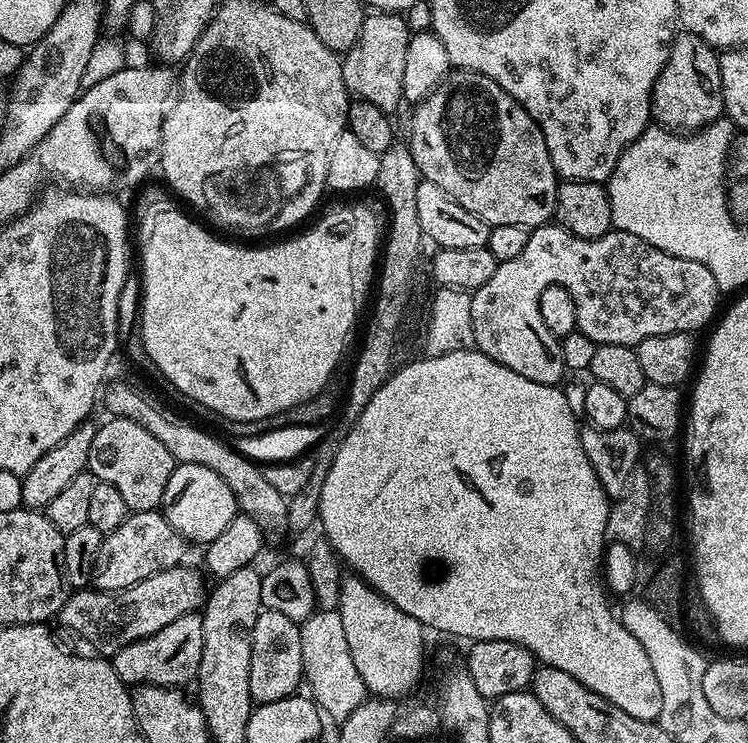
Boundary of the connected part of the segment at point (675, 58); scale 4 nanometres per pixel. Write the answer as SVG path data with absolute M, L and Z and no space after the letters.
M681 31L670 46L666 66L654 82L652 120L659 127L681 134L691 134L724 116L722 70L717 49L702 38Z

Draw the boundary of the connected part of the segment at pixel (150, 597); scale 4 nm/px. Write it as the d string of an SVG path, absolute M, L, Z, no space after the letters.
M184 567L155 572L150 574L150 578L142 578L142 582L122 590L98 592L95 587L89 586L73 591L65 599L58 617L59 623L77 632L92 647L89 649L95 650L101 657L111 658L118 650L122 650L122 646L130 646L130 642L158 634L158 630L162 630L162 626L170 626L174 618L182 618L182 614L203 609L206 599L205 573L199 567Z

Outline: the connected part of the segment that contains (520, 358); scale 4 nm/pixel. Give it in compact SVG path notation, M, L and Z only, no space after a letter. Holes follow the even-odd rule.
M543 224L529 231L526 246L515 258L499 261L486 286L472 293L470 322L474 322L476 348L494 358L494 362L514 370L514 374L530 378L530 382L559 385L562 373L562 365L557 359L560 342L550 330L546 330L542 314L538 314L538 298L542 298L542 290L551 284L561 284L570 290L570 298L574 298L578 310L577 329L597 345L635 346L646 338L654 338L654 334L696 334L699 328L707 329L717 319L716 307L722 293L714 274L710 274L702 262L685 263L684 272L680 272L680 268L681 261L676 260L674 254L666 254L666 250L658 250L658 246L650 246L650 242L634 238L634 234L613 230L596 240L587 240L570 234L570 230L561 224ZM528 352L536 360L528 360Z

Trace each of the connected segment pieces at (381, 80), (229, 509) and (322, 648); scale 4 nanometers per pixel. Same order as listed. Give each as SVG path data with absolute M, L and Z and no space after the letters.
M369 13L359 31L358 42L341 59L343 82L348 92L363 103L372 104L392 114L402 104L403 69L406 67L406 48L412 35L407 19L399 13Z
M176 464L170 474L170 482L166 482L162 514L166 518L166 522L170 522L170 526L174 526L174 530L185 542L192 543L193 540L200 546L207 546L211 540L218 538L218 534L222 534L222 530L226 530L230 526L230 522L238 515L238 509L234 490L230 490L230 486L226 486L226 482L222 482L222 478L218 478L218 474L214 474L214 470L209 470L207 466Z
M317 610L307 616L300 624L302 638L302 662L304 663L303 679L311 699L325 717L333 716L336 722L342 722L362 706L369 695L369 690L362 682L362 674L358 674L358 666L354 666L354 658L350 658L350 645L346 643L346 630L342 626L339 611L323 612Z

